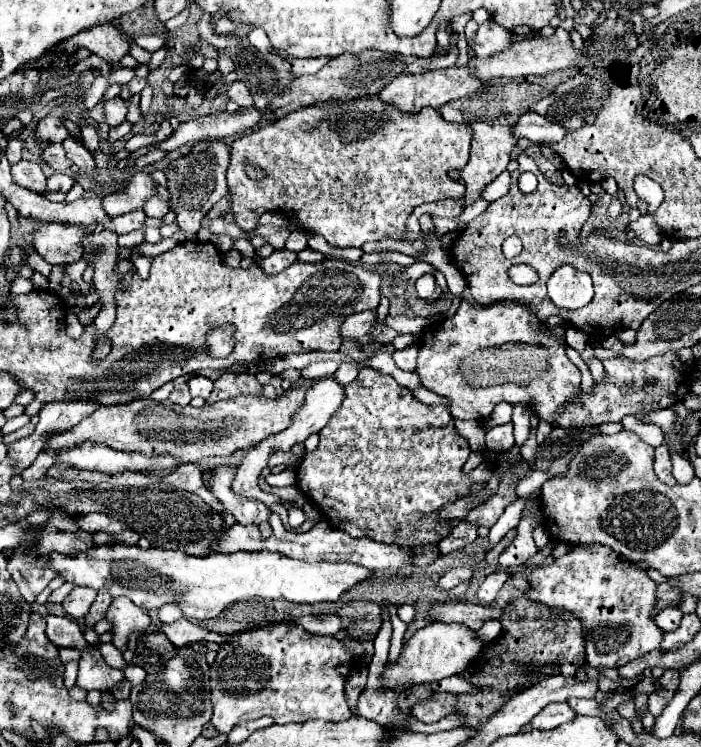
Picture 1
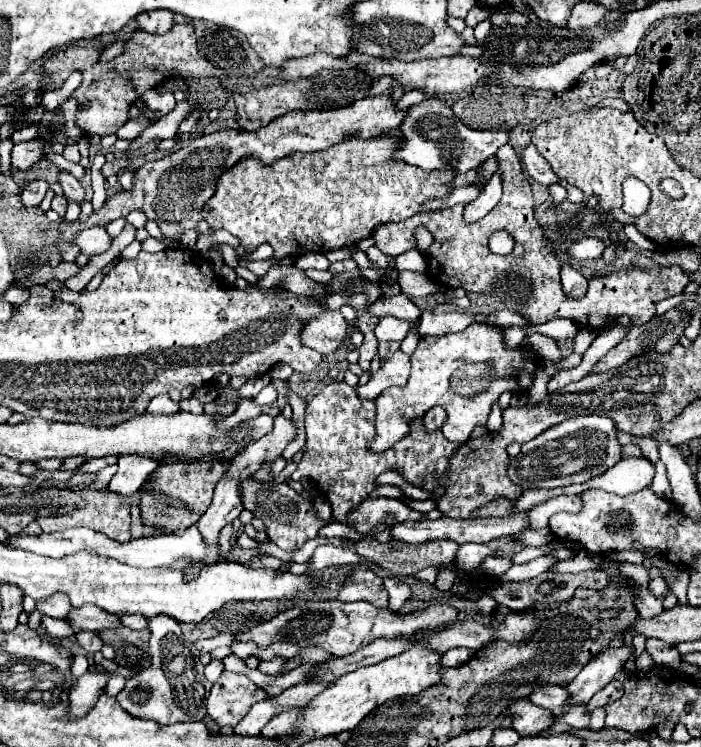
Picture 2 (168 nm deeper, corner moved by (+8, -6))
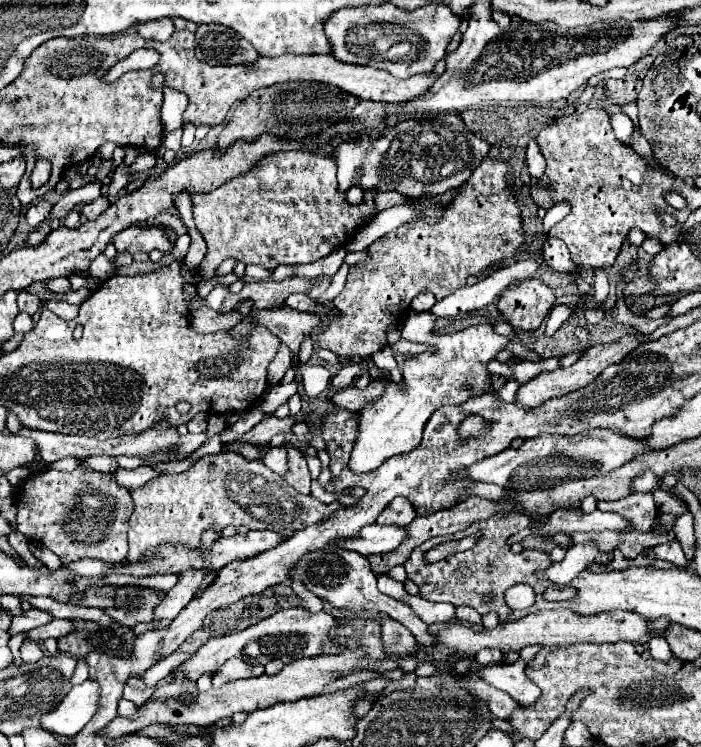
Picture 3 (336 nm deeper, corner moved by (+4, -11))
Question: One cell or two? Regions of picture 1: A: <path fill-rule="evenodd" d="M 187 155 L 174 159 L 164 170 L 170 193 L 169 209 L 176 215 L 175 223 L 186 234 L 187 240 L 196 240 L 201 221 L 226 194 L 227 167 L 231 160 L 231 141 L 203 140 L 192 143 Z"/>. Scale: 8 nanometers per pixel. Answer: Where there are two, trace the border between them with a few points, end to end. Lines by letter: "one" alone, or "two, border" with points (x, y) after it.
A: one

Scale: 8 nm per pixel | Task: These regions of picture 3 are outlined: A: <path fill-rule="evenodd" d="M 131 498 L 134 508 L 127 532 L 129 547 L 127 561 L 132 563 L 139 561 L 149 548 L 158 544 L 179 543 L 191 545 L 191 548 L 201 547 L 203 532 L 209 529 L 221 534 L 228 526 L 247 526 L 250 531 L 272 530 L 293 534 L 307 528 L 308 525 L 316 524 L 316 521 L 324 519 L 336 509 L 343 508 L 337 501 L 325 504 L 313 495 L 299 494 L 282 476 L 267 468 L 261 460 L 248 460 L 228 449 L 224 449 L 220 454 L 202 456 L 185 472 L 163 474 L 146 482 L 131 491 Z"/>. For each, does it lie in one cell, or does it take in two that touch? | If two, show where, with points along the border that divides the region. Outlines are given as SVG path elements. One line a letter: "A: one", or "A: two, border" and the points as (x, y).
A: one

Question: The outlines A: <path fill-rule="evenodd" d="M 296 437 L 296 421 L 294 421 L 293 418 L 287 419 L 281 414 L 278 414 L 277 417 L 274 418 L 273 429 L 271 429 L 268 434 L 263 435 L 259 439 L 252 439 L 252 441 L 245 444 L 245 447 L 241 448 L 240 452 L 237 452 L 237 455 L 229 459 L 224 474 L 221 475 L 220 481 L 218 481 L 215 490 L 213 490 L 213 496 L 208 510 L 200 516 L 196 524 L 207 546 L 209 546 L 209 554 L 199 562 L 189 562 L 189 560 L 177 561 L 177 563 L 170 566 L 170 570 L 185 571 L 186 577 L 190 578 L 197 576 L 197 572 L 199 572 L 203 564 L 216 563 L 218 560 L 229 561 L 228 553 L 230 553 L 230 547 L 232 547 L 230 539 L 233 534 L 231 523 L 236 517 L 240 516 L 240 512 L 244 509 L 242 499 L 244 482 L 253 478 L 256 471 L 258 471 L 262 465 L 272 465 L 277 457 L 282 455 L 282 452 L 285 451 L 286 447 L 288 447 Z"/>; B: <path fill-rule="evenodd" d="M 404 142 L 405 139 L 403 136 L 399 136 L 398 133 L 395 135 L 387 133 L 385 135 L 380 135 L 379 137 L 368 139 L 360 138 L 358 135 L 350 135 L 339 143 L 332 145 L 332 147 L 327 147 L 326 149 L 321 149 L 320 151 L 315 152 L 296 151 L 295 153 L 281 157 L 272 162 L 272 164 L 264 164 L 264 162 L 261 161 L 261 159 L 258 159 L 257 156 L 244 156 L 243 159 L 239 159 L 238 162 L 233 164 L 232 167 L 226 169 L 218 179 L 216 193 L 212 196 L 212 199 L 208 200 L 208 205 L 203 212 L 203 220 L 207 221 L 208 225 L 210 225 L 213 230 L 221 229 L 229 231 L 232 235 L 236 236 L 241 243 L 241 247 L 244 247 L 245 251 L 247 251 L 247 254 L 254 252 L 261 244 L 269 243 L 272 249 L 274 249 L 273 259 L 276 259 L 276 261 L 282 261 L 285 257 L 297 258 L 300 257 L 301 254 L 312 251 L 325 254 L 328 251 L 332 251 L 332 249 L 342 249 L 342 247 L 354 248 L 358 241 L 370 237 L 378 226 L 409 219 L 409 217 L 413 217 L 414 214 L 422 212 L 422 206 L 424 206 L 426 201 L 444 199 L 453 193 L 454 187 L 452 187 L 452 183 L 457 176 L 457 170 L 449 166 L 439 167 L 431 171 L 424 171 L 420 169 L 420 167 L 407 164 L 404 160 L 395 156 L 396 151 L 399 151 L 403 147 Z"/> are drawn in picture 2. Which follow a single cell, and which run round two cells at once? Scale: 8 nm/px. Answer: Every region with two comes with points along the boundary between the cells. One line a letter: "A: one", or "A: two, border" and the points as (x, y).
A: two, border (230, 524), (227, 523), (217, 536), (217, 552), (220, 559)
B: one

